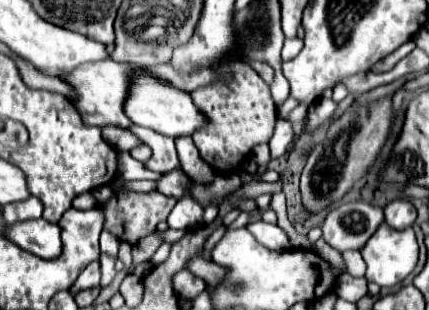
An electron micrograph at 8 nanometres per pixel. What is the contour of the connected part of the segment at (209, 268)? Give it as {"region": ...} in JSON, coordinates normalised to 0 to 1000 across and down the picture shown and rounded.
{"region":[[[471,826],[448,832],[448,839],[438,848],[438,871],[443,871],[443,877],[448,877],[455,890],[480,903],[480,910],[490,910],[494,923],[517,916],[517,903],[527,897],[527,884],[536,877],[531,865],[508,858],[508,852],[501,852],[494,842],[483,842]]]}

